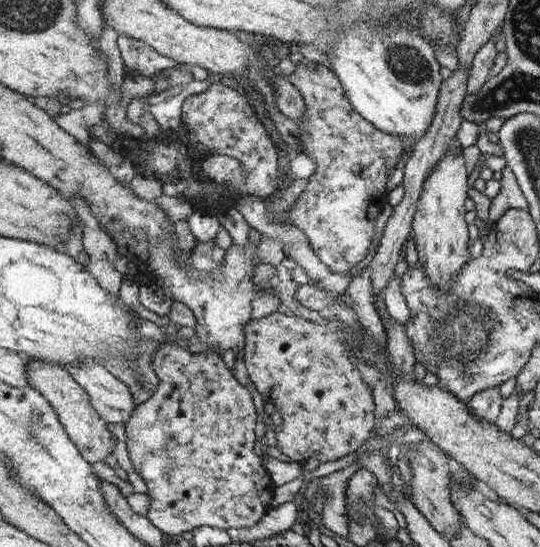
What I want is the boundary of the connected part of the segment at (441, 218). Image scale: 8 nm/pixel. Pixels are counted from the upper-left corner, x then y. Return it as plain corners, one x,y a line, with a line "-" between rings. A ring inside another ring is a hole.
454,147
451,152
446,152
440,158
424,183
412,223
419,262
424,262
429,281
440,287
450,285
455,274
471,258
466,248
468,224
467,220
464,220
464,214
469,212
465,207
465,200
468,198
468,174
464,164
464,157
458,147

